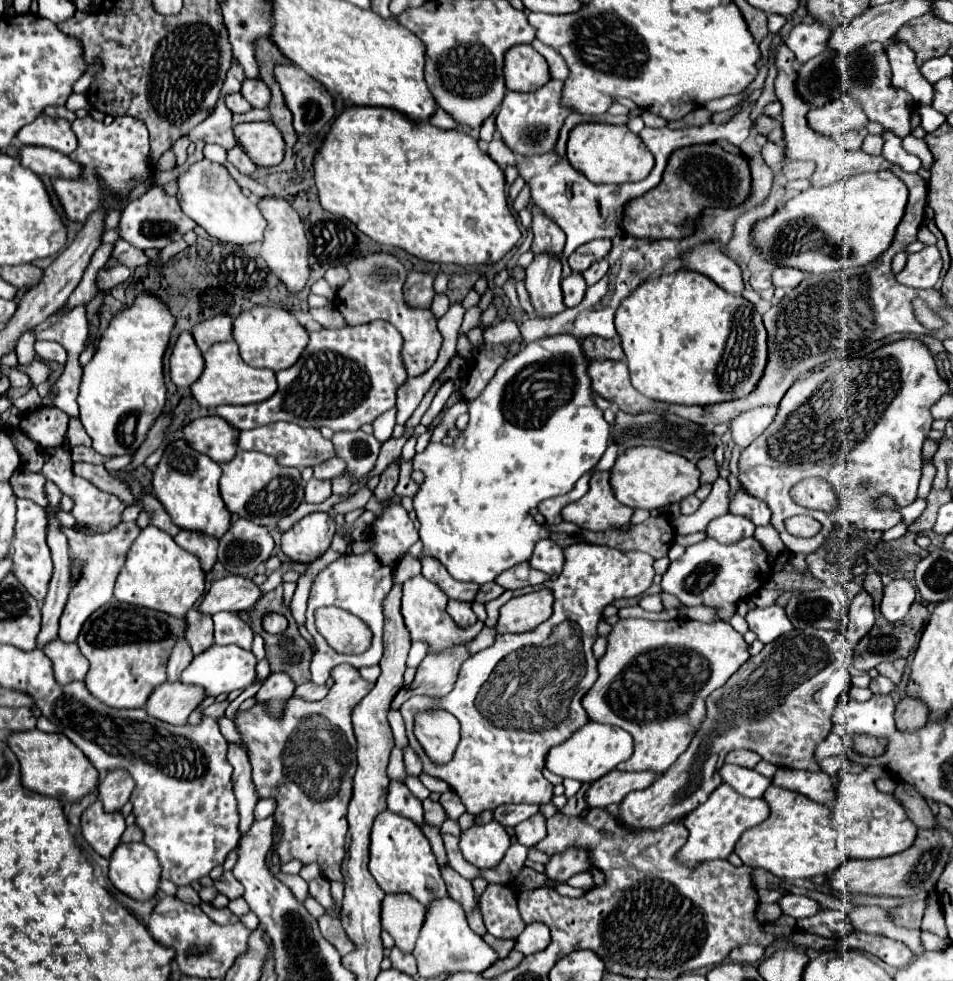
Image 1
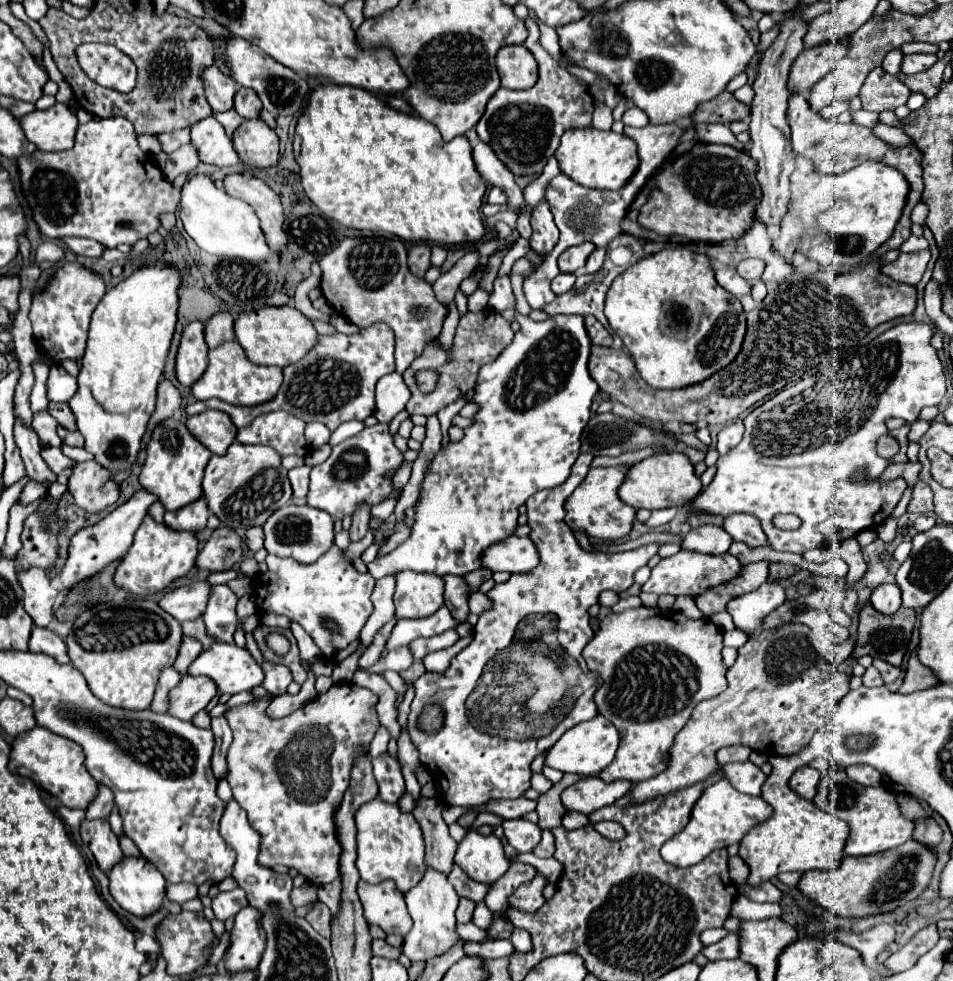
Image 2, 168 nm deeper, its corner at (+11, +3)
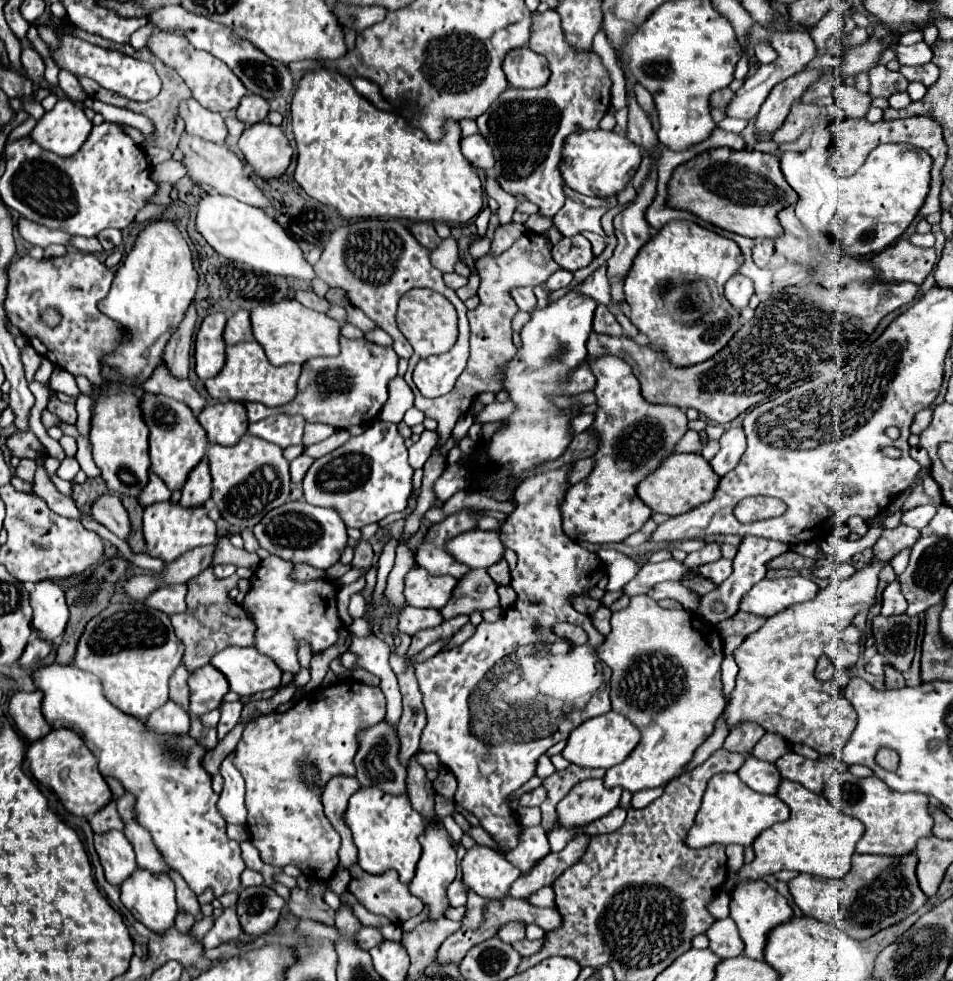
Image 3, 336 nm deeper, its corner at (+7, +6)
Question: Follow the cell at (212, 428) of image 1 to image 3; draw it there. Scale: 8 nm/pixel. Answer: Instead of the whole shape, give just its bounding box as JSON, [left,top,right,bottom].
[198,402,248,446]

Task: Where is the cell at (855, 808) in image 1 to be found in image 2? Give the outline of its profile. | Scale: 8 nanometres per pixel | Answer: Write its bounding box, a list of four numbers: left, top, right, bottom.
[814,767,914,855]

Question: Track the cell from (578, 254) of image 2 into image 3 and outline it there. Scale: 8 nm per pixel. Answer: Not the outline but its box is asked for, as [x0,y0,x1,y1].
[552,234,594,272]

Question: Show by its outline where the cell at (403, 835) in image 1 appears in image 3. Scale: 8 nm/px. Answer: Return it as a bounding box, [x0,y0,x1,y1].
[346,788,426,884]

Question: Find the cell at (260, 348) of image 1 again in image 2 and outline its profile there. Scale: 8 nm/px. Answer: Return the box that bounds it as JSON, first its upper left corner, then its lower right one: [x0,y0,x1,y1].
[234,305,318,367]

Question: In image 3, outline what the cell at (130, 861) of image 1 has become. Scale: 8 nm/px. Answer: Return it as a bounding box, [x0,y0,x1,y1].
[120,868,178,932]

